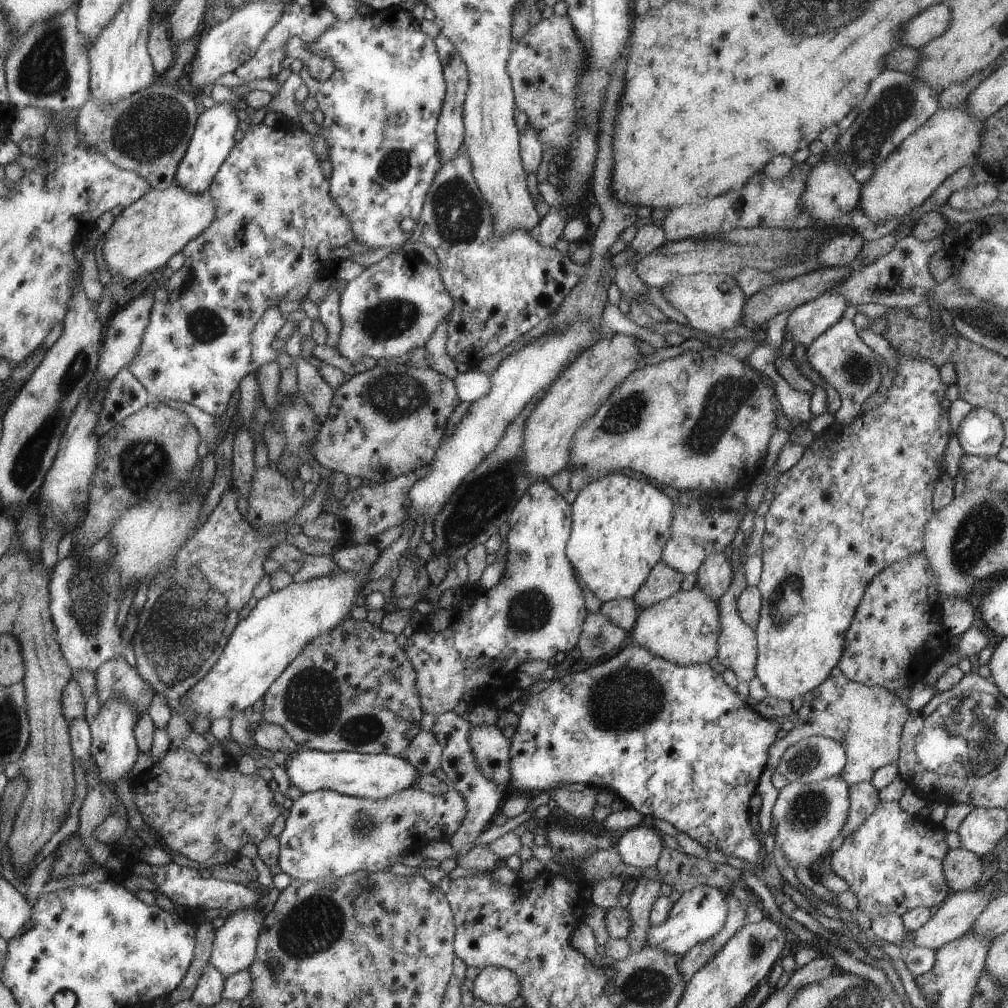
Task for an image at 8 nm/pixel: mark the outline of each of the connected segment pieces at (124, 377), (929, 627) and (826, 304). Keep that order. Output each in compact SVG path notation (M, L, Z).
M128 369L121 370L107 387L103 412L99 415L99 426L96 428L97 435L104 434L154 401L155 398Z
M923 550L893 562L871 578L866 586L852 622L846 631L842 656L837 667L849 680L866 686L879 686L895 692L902 686L913 687L923 680L928 667L950 646L951 637L941 623L941 602L944 596L938 588L934 573Z
M830 292L818 295L814 300L791 310L786 326L783 329L784 340L789 339L792 340L794 346L802 344L802 346L808 348L814 342L815 338L818 338L825 330L828 330L835 322L840 320L847 306L846 299L842 295Z

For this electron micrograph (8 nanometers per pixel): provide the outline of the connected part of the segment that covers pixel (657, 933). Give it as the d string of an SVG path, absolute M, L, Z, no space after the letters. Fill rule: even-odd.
M704 885L684 891L680 899L671 906L665 920L650 928L646 937L647 945L669 955L685 955L696 943L712 938L724 926L727 919L726 896L719 889Z

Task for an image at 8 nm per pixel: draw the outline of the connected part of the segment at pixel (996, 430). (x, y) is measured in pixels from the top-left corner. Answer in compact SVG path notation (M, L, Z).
M973 407L960 422L956 436L967 455L995 457L1003 447L1003 420L992 411Z

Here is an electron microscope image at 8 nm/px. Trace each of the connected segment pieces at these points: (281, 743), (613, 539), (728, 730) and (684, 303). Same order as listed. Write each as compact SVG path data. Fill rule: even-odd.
M264 720L258 722L258 727L251 736L260 748L274 753L279 750L291 755L300 747L282 726Z
M621 472L588 483L577 494L572 504L572 534L567 546L569 561L577 578L603 603L617 598L632 599L650 571L661 561L662 549L671 535L673 500L652 484Z
M632 643L623 647L615 656L606 658L583 672L568 674L558 682L552 682L548 688L538 694L530 695L519 714L519 721L515 733L509 739L512 746L512 760L509 762L511 777L509 784L514 790L522 792L546 792L556 790L570 784L584 784L587 787L604 788L614 797L622 799L628 807L637 810L647 821L656 818L670 822L679 833L687 834L699 842L707 851L718 850L731 861L742 859L752 864L760 864L764 860L763 846L757 839L757 834L750 825L752 807L750 798L757 792L758 781L767 766L768 751L778 738L781 723L776 719L760 716L753 707L748 706L736 690L726 685L722 673L715 672L708 663L701 665L680 666L673 662L655 657L646 649Z
M725 274L678 275L660 288L664 298L688 319L689 327L712 336L741 324L746 296L734 277Z

